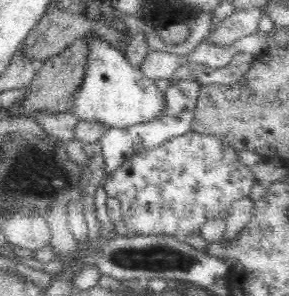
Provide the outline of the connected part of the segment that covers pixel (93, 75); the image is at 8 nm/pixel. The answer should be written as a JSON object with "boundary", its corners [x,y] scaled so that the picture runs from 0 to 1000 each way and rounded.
{"boundary":[[[346,122],[308,135],[304,226],[242,382],[270,389],[280,409],[353,412],[388,432],[436,432],[481,412],[547,399],[571,361],[571,324],[533,274],[495,257],[484,230],[443,213],[433,179],[408,172]]]}

